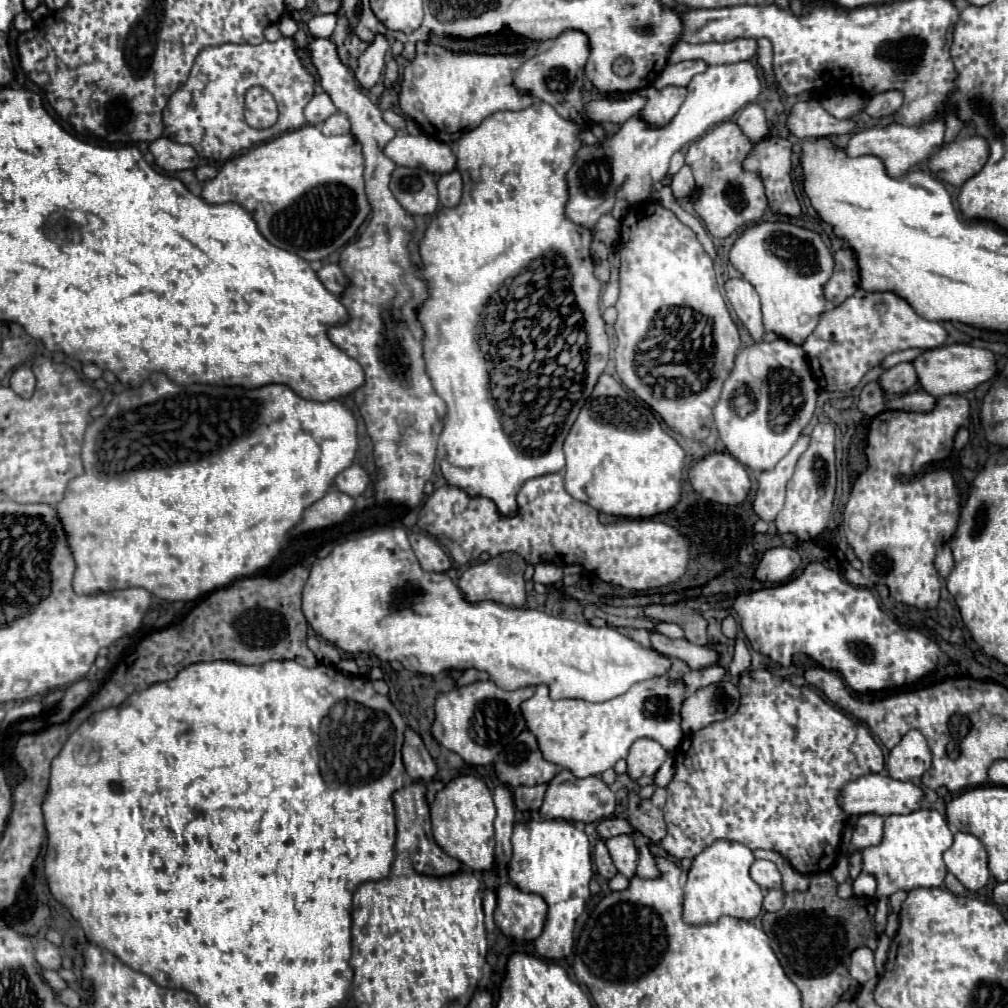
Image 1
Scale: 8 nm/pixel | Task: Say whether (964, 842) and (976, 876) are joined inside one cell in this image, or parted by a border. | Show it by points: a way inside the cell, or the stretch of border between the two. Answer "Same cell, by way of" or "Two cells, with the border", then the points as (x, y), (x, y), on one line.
Same cell, by way of (967, 860)

